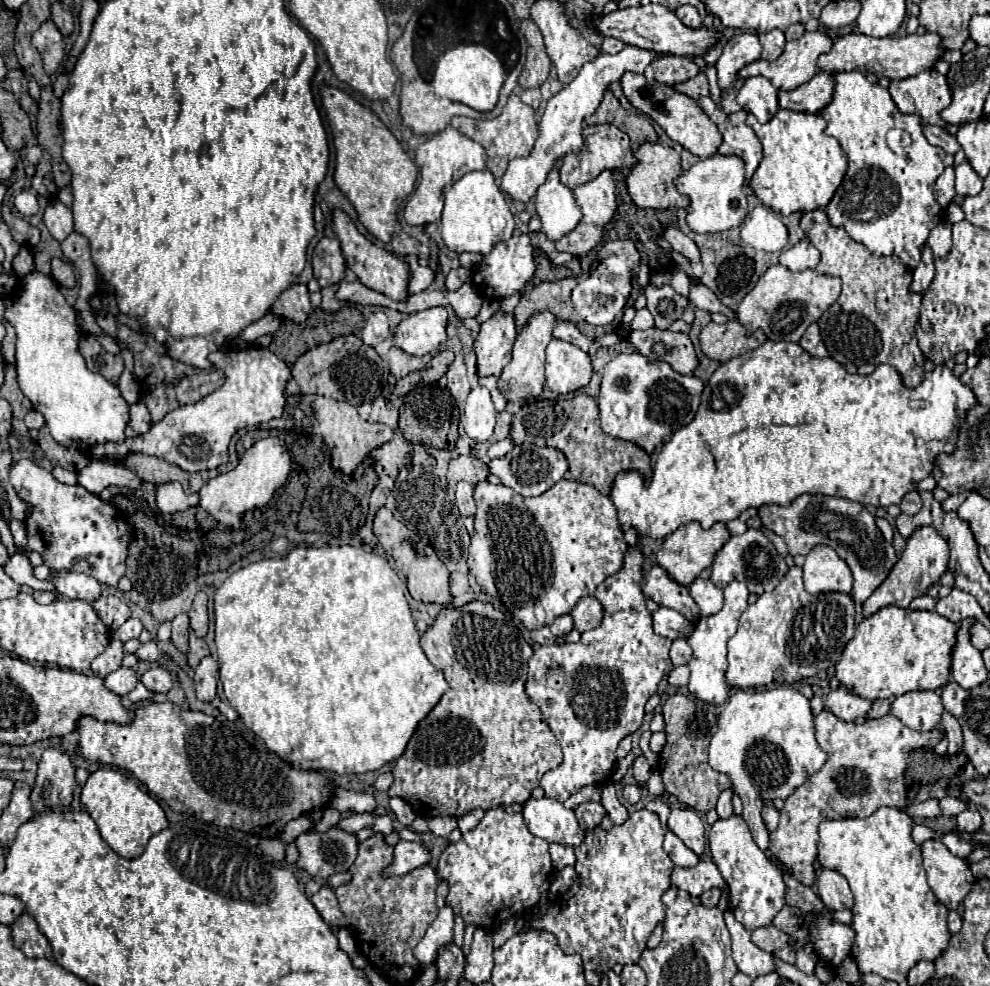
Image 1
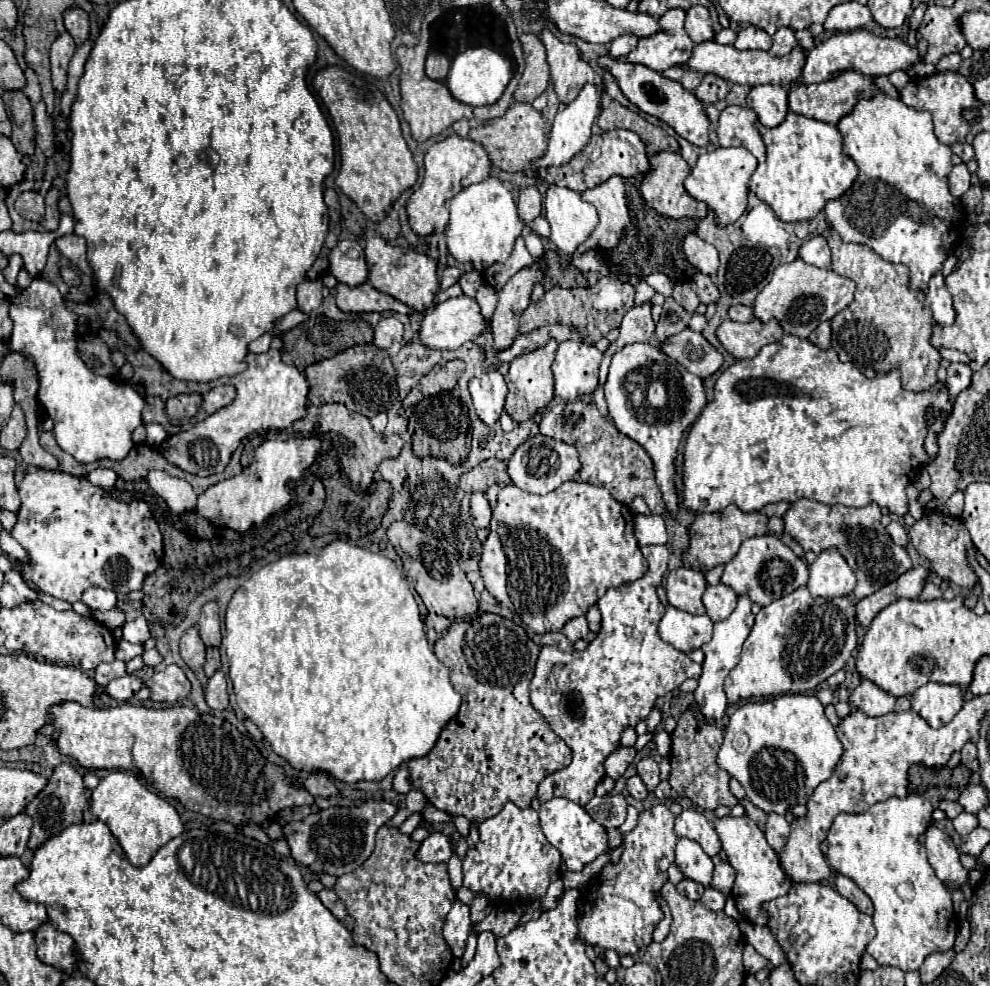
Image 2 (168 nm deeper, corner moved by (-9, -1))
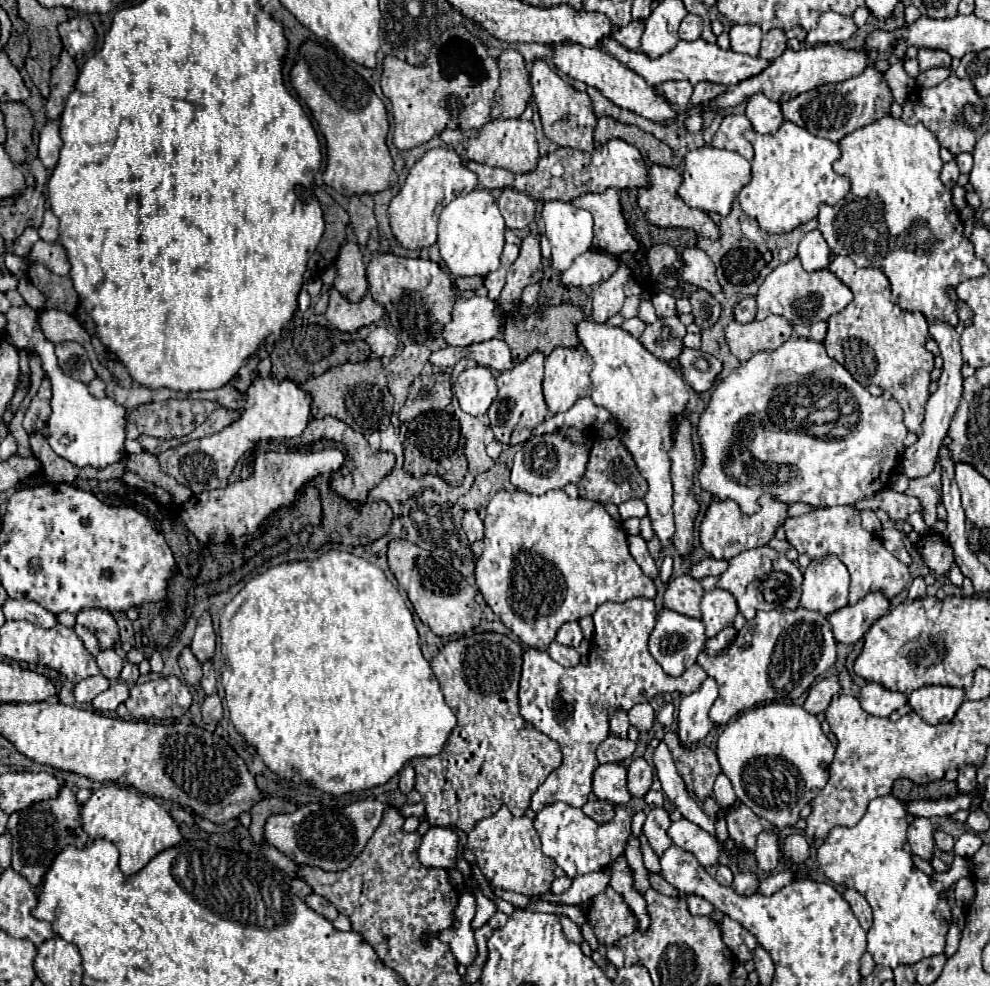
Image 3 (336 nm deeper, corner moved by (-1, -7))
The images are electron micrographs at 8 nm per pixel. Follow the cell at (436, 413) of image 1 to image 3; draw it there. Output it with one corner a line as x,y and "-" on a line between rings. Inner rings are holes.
427,413
415,419
409,427
409,437
405,441
405,471
421,477
433,473
443,477
449,485
459,485
467,473
467,459
459,449
459,421
449,413

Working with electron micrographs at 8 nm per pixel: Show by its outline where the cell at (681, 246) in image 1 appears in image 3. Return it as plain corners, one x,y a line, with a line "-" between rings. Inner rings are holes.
687,247
683,251
681,259
683,259
683,267
679,271
681,279
685,279
687,283
691,283
695,287
709,291
711,295
717,295
721,291
717,277
715,277
713,261
709,259
709,255
705,251
701,251
699,247

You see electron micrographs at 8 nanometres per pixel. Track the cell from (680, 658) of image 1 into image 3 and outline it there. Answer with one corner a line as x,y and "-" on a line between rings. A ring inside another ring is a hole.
801,605
795,611
759,611
737,633
735,643
725,655
709,657
701,651
697,657
697,663
719,685
719,697
709,711
715,725
725,725
731,717
761,701
797,701
835,661
837,641
833,639
829,619

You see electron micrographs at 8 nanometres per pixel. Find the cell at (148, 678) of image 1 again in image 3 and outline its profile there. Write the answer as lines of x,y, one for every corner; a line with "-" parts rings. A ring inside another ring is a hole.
159,677
135,685
125,705
137,719
171,719
185,715
191,705
191,693
177,677

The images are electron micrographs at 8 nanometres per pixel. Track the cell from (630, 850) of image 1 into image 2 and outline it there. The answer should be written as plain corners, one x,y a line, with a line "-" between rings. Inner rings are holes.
665,803
653,805
639,815
637,827
623,837
625,851
619,863
607,863
599,877
585,891
583,905
577,915
579,939
601,949
613,949
619,955
633,955
651,943
655,925
663,919
657,893
667,881
667,867
675,861
677,835
673,831
673,813

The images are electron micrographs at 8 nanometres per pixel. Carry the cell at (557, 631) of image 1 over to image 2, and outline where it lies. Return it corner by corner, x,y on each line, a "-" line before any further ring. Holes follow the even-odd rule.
575,617
571,621
565,623
565,627
561,629
561,633
565,637
569,637
569,641
579,641
579,639
585,639
587,633
589,633
589,627
587,627
587,619
585,617

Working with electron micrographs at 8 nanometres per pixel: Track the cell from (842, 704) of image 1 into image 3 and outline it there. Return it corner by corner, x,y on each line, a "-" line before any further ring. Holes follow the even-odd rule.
867,683
859,693
861,709
873,717
889,717
895,709
907,703
907,695
897,691
887,691
879,683

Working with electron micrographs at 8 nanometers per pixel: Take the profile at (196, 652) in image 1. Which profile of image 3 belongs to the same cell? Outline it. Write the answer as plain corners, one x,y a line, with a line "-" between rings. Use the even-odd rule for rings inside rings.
205,661
203,663
203,679
201,679
201,687
207,695
215,693
215,683
217,683
217,677
215,677
215,669
213,669
213,663
211,661

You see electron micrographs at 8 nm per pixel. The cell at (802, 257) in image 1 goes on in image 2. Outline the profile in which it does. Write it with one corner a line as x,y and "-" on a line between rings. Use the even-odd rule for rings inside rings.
817,235
813,239
803,241
801,249
799,249
799,257
815,267
823,267
829,269
831,267
831,251
827,245
827,239
823,235

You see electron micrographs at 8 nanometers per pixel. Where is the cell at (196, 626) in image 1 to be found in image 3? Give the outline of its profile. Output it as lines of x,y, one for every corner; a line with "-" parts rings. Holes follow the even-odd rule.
205,611
199,621
197,621
197,629
191,641
191,651
195,653
195,657
203,663
209,661
215,653
215,631
213,631
213,623
211,623
211,615

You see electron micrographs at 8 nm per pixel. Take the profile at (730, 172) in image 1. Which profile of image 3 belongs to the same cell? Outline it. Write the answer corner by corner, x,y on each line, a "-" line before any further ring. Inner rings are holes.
701,147
685,155
683,183
677,193
685,201
685,205
693,209
701,209
705,213
719,213
725,217
731,213
733,199
737,197
741,187
749,183
749,179
751,179
751,165
745,157
727,149

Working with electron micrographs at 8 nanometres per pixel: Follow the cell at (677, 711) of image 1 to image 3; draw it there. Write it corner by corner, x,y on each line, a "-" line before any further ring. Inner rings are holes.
667,731
663,741
673,755
673,761
677,765
679,775
685,781
687,791
699,801
713,797
713,783
721,773
715,751
707,745
695,745
695,747
681,745
677,731

